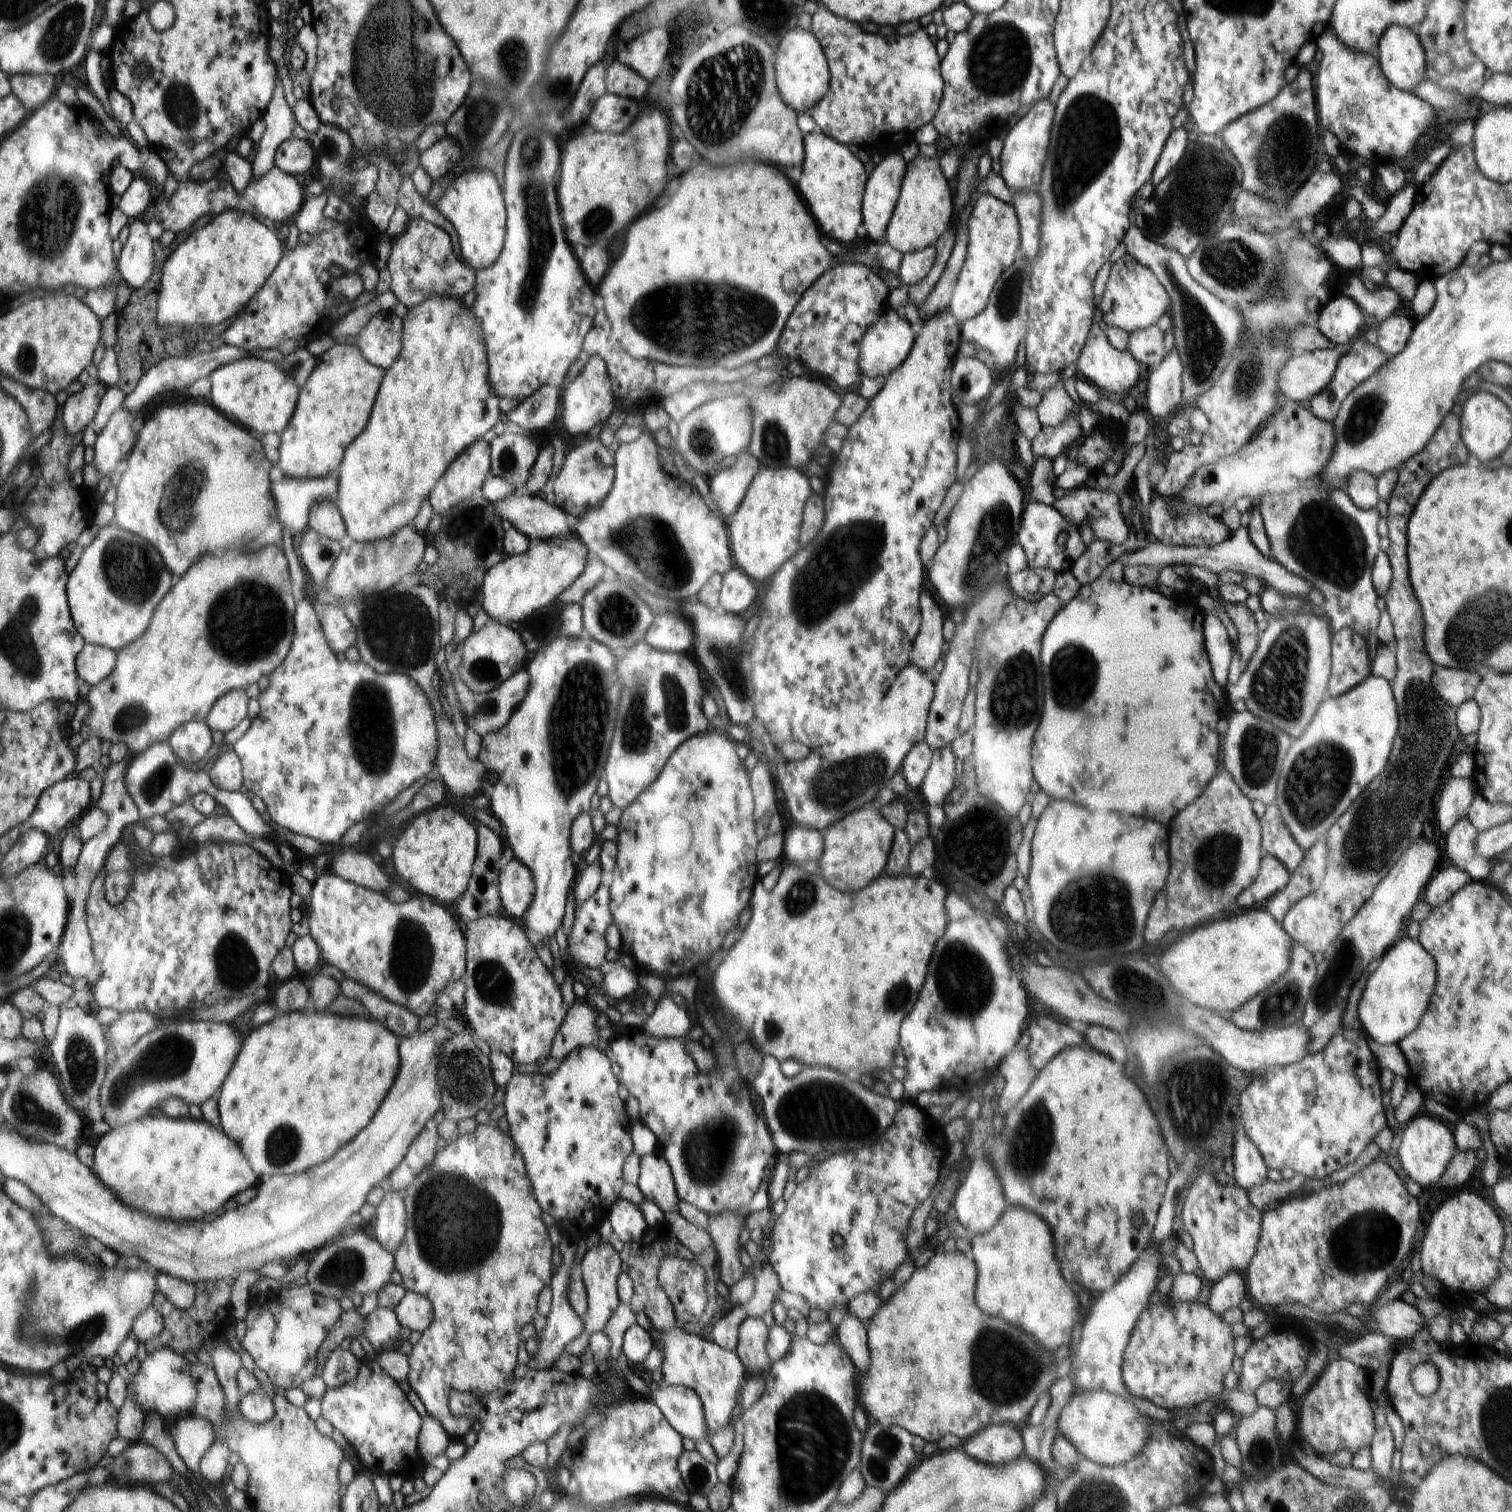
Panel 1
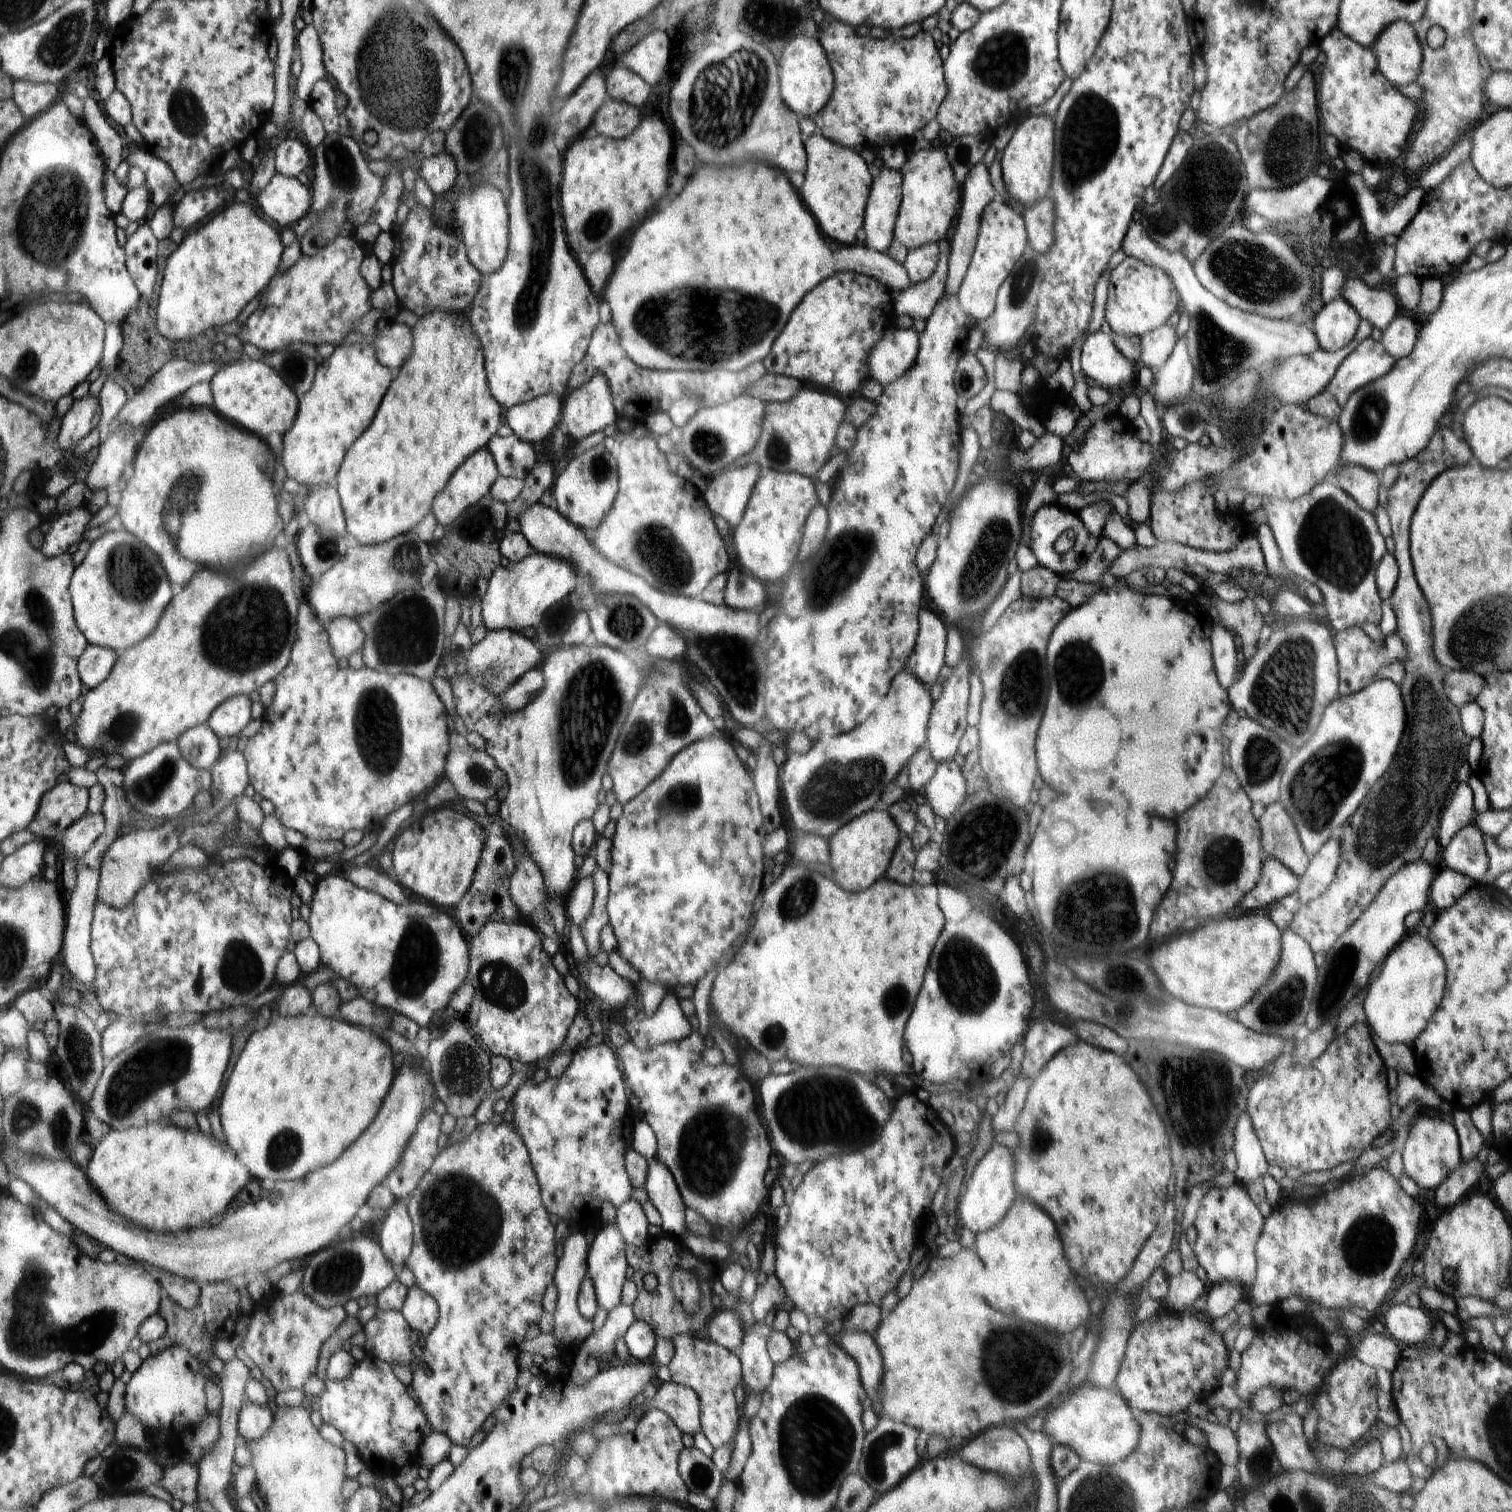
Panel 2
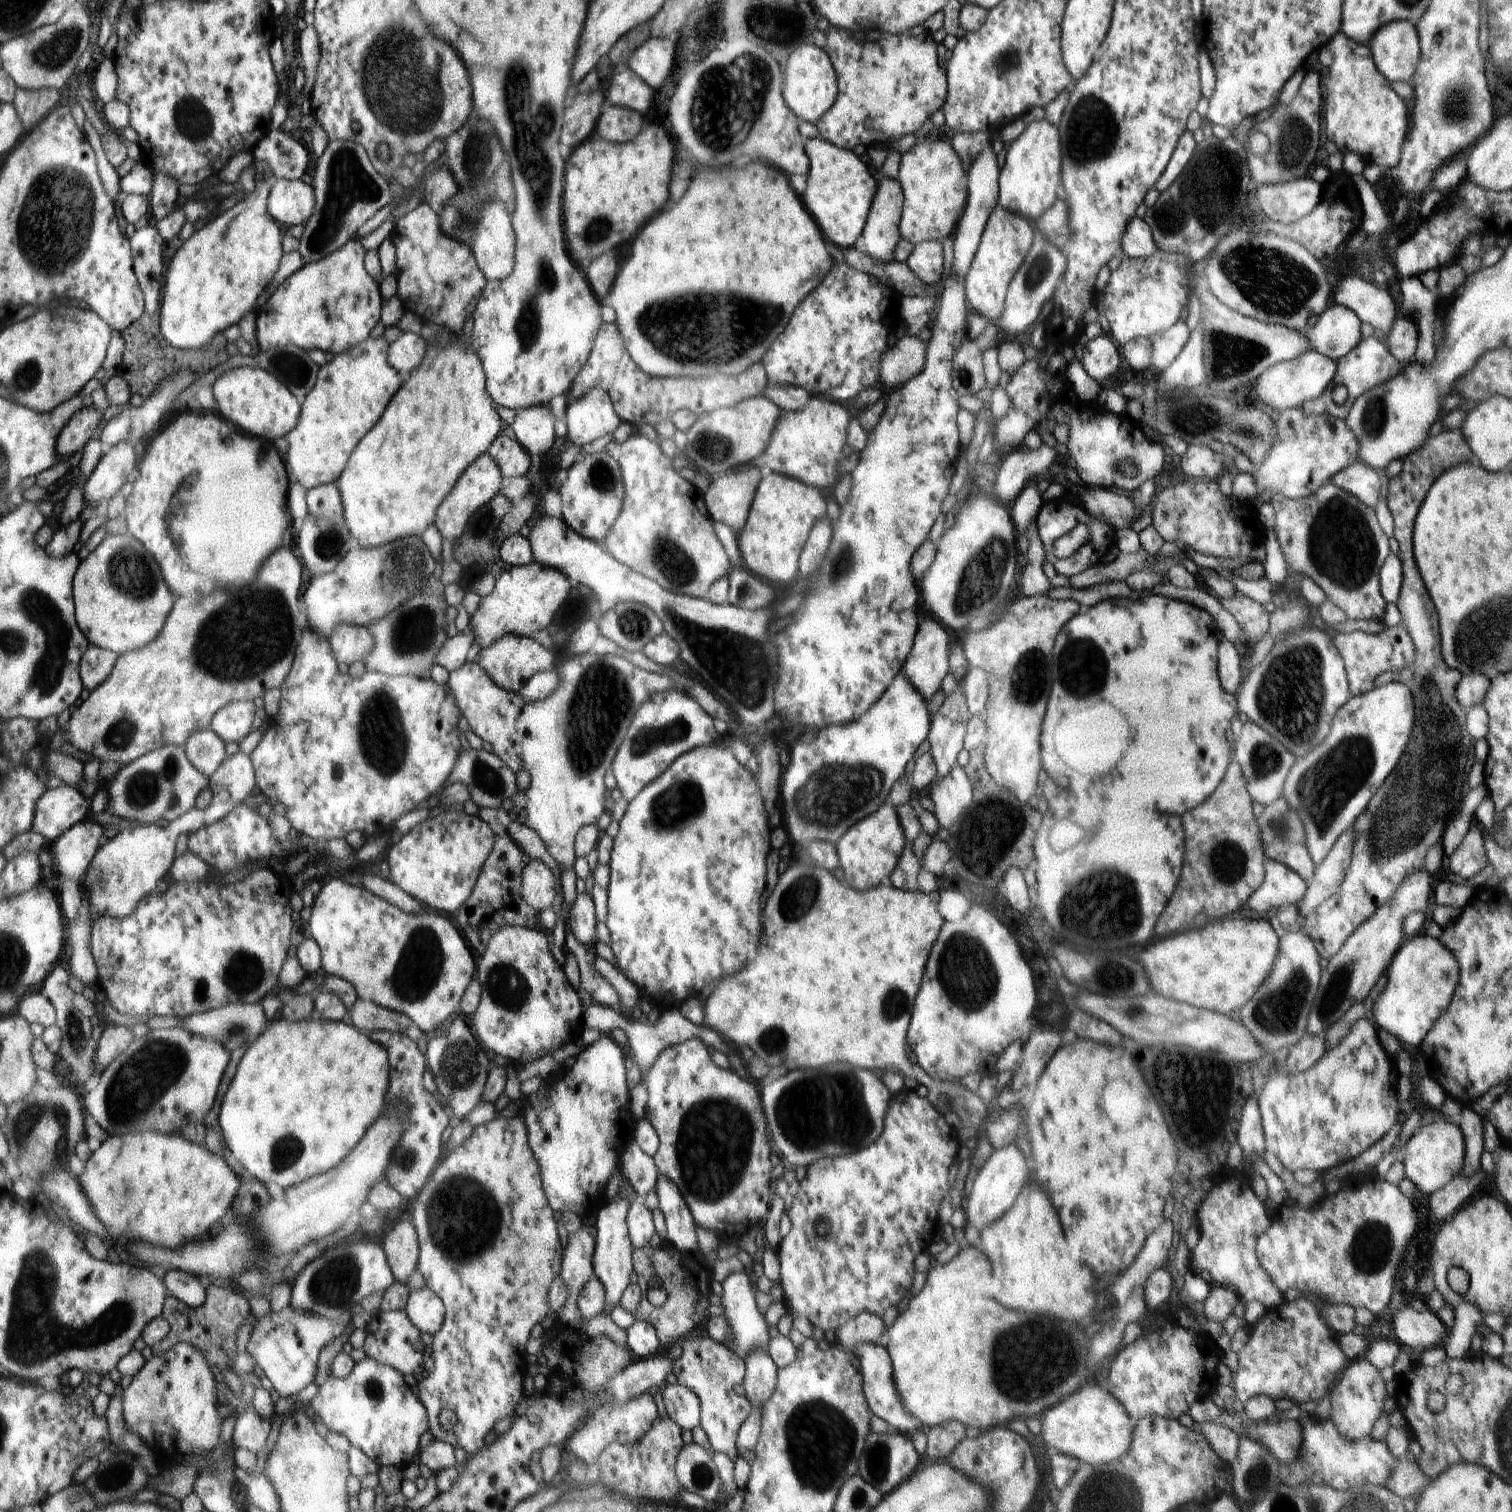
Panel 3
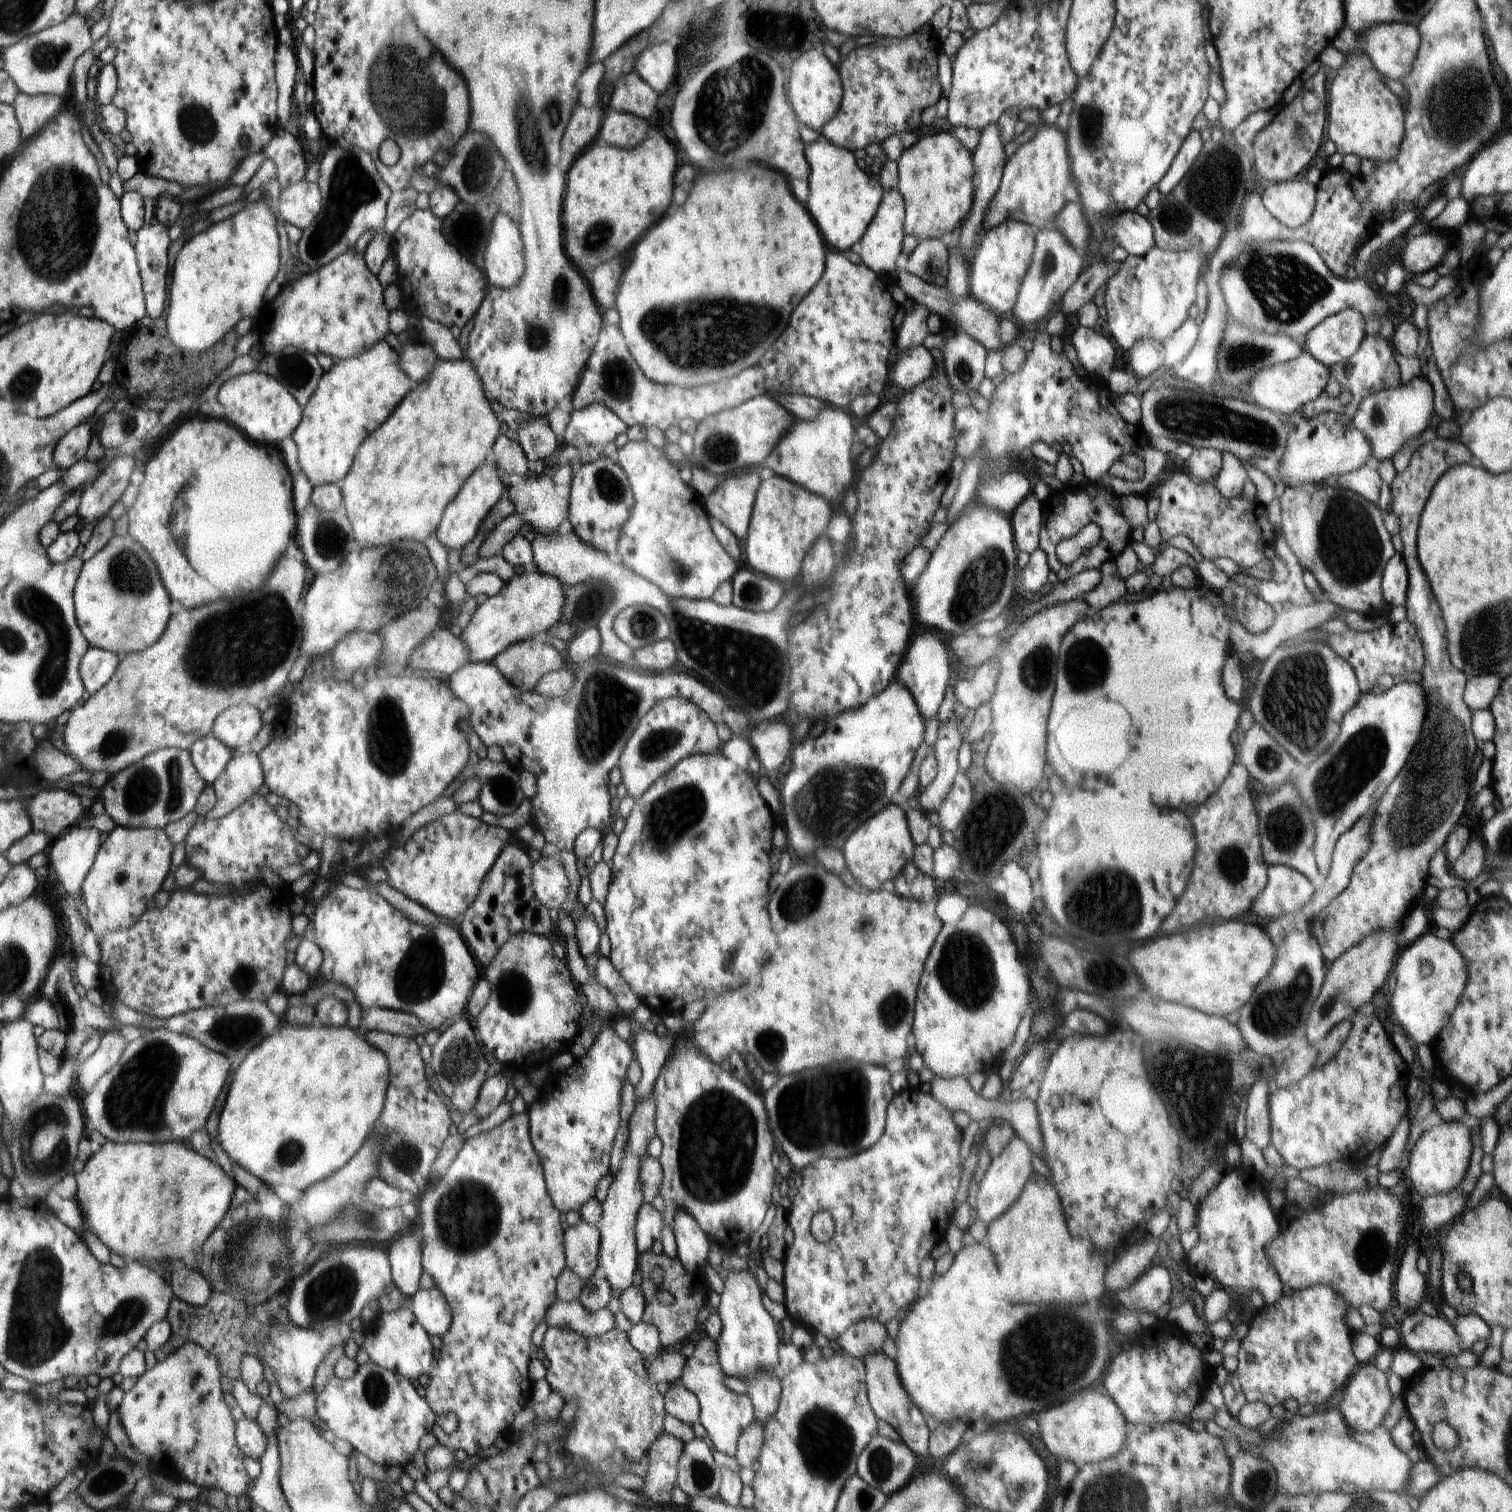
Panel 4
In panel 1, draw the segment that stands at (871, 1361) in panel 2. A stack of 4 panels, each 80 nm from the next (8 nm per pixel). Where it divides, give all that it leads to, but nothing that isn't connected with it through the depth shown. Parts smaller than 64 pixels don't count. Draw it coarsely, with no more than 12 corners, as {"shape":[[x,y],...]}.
{"shape":[[850,1312],[837,1327],[842,1348],[864,1375],[867,1328]]}

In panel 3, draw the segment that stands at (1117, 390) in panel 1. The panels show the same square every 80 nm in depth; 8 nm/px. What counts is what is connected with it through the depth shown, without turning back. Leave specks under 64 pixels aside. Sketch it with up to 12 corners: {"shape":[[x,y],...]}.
{"shape":[[1099,335],[1082,346],[1084,370],[1100,385],[1120,371],[1116,343]]}

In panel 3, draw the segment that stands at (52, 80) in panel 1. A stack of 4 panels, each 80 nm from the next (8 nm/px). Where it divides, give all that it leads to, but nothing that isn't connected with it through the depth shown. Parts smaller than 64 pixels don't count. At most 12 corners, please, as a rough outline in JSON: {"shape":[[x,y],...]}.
{"shape":[[17,88],[12,103],[32,131],[64,99],[58,89]]}

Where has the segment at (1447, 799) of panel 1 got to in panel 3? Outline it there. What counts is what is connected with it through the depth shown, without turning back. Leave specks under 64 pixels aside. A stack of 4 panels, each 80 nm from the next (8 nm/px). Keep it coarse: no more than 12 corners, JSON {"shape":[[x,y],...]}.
{"shape":[[1484,785],[1465,789],[1458,810],[1440,840],[1445,855],[1460,846],[1471,829],[1476,807],[1488,796]]}

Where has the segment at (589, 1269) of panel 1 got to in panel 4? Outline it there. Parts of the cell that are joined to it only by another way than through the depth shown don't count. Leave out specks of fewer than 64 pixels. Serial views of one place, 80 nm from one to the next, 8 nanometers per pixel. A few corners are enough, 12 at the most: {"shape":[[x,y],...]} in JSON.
{"shape":[[657,1100],[629,1120],[618,1174],[602,1203],[599,1266],[613,1290],[639,1268],[634,1226],[641,1163],[658,1136]]}

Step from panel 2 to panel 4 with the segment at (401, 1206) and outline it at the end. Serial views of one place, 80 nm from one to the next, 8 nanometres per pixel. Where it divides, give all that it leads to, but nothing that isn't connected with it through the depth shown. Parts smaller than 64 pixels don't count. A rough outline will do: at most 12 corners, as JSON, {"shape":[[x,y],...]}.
{"shape":[[419,1234],[388,1252],[395,1286],[412,1298],[424,1271]]}

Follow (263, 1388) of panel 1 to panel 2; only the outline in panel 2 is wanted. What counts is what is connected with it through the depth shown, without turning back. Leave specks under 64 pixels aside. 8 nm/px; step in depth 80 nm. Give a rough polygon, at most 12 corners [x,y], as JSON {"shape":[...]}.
{"shape":[[243,1401],[241,1441],[257,1441],[272,1428],[273,1407]]}

